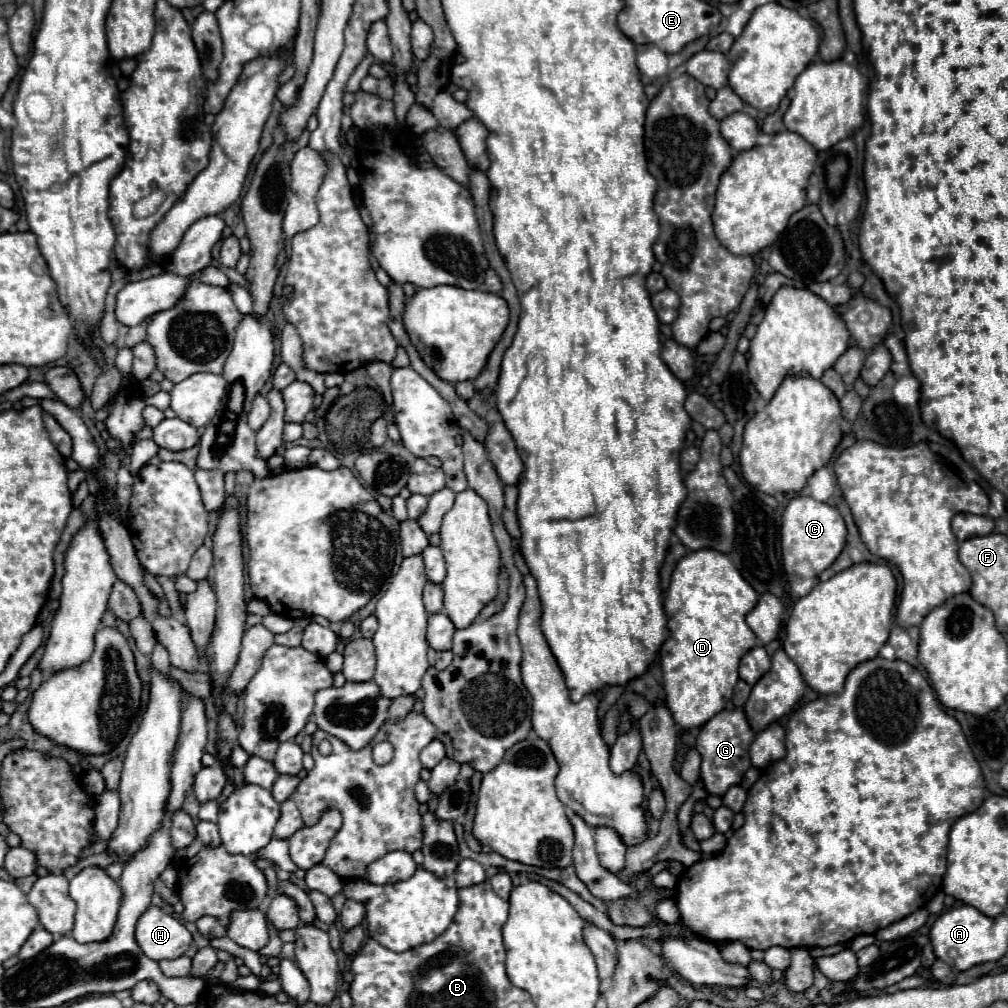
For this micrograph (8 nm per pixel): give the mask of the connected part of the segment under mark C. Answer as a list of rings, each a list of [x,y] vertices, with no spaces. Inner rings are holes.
[[[796,497],[786,505],[782,515],[782,559],[791,586],[791,598],[799,599],[813,589],[818,575],[828,569],[842,553],[844,543],[846,525],[834,507],[812,497]]]

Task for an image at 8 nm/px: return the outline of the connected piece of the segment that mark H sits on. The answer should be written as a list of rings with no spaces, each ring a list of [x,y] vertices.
[[[148,907],[136,923],[136,941],[146,957],[162,961],[182,957],[192,943],[192,935],[172,915],[158,907]]]

